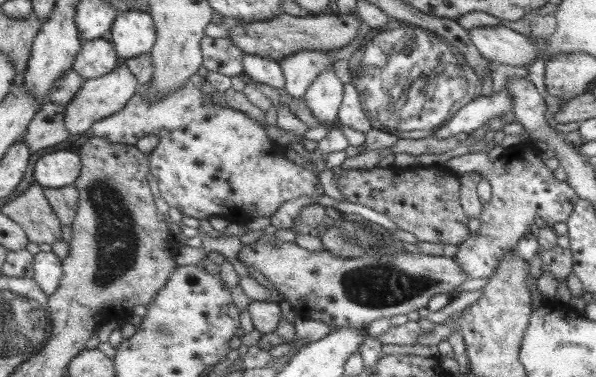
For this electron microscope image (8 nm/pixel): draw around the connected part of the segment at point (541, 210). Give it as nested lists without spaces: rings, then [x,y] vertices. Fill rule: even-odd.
[[[485,150],[469,152],[449,159],[445,167],[460,176],[469,172],[478,173],[493,188],[491,200],[482,207],[477,228],[471,232],[467,241],[458,245],[455,255],[455,261],[463,268],[467,280],[493,275],[506,253],[512,251],[519,239],[530,231],[535,217],[541,217],[549,227],[554,223],[566,223],[580,200],[566,182],[553,179],[551,169],[545,169],[545,164],[543,167],[513,165],[513,159],[507,159],[507,153],[490,161]]]

